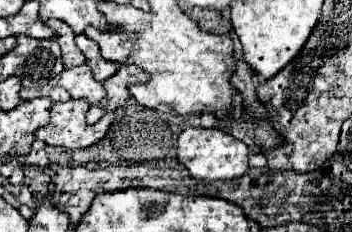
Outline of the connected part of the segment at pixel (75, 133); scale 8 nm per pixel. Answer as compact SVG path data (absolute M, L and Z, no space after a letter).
M68 100L54 102L50 112L50 124L36 132L36 138L44 140L48 146L64 146L64 148L88 148L96 144L108 132L114 122L114 114L106 114L100 122L88 126L86 112L90 104L86 100Z

